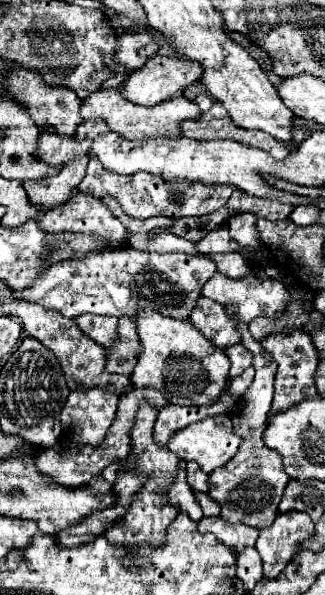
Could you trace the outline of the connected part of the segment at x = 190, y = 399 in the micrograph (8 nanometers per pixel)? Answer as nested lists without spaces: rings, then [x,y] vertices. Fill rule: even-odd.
[[[139,309],[135,323],[141,341],[141,353],[131,373],[135,389],[153,387],[173,405],[209,405],[221,395],[229,383],[227,369],[231,365],[223,349],[205,339],[189,321],[173,319],[157,311]]]

